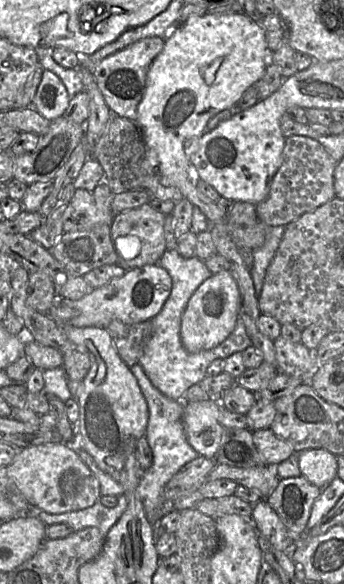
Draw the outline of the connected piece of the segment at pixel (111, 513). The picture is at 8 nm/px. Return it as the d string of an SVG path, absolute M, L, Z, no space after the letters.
M124 494L117 497L118 502L113 508L104 506L98 500L94 505L81 510L60 514L51 514L42 510L33 513L37 513L46 526L65 523L72 528L73 532L87 527L96 527L106 537L111 527L117 523L128 507L128 499Z

